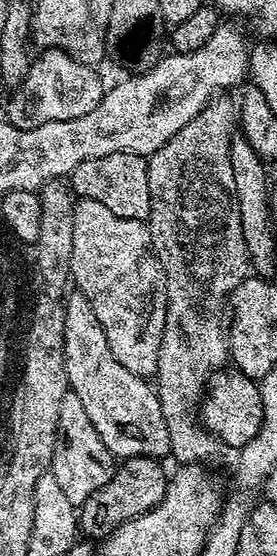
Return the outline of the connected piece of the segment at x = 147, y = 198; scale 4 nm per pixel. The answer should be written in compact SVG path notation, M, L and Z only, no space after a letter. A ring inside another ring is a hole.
M116 153L84 161L71 175L71 189L78 198L101 203L123 219L145 221L151 211L151 187L147 181L146 158L134 153Z

